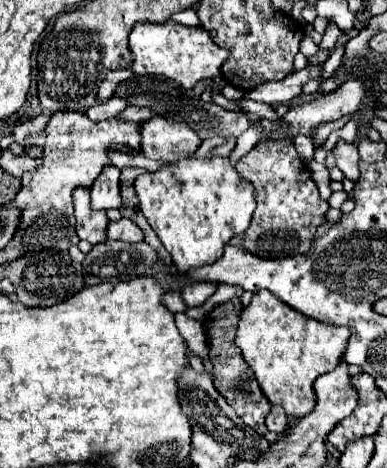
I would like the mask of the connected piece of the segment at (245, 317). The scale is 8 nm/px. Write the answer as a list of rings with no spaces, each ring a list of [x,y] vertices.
[[[260,291],[252,297],[250,305],[240,315],[238,329],[236,329],[236,347],[242,351],[246,363],[256,373],[256,379],[258,379],[264,395],[268,397],[268,401],[272,405],[282,405],[290,417],[300,419],[300,417],[308,415],[312,411],[312,405],[316,403],[312,383],[316,381],[316,377],[330,373],[338,367],[338,363],[344,357],[348,337],[350,337],[350,331],[346,327],[336,327],[330,323],[316,321],[312,317],[306,317],[306,315],[298,313],[296,309],[288,307],[276,295],[272,295],[268,291]]]

